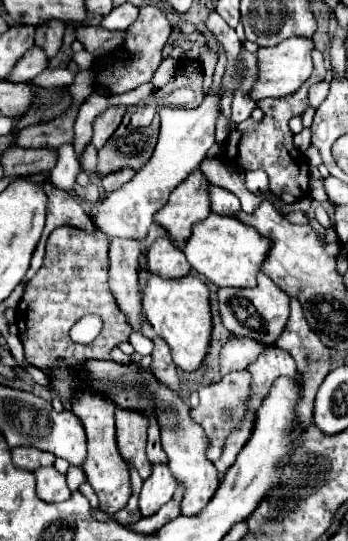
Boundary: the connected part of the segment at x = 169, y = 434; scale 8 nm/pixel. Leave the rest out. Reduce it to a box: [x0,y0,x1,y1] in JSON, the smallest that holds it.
[50,359,218,515]

